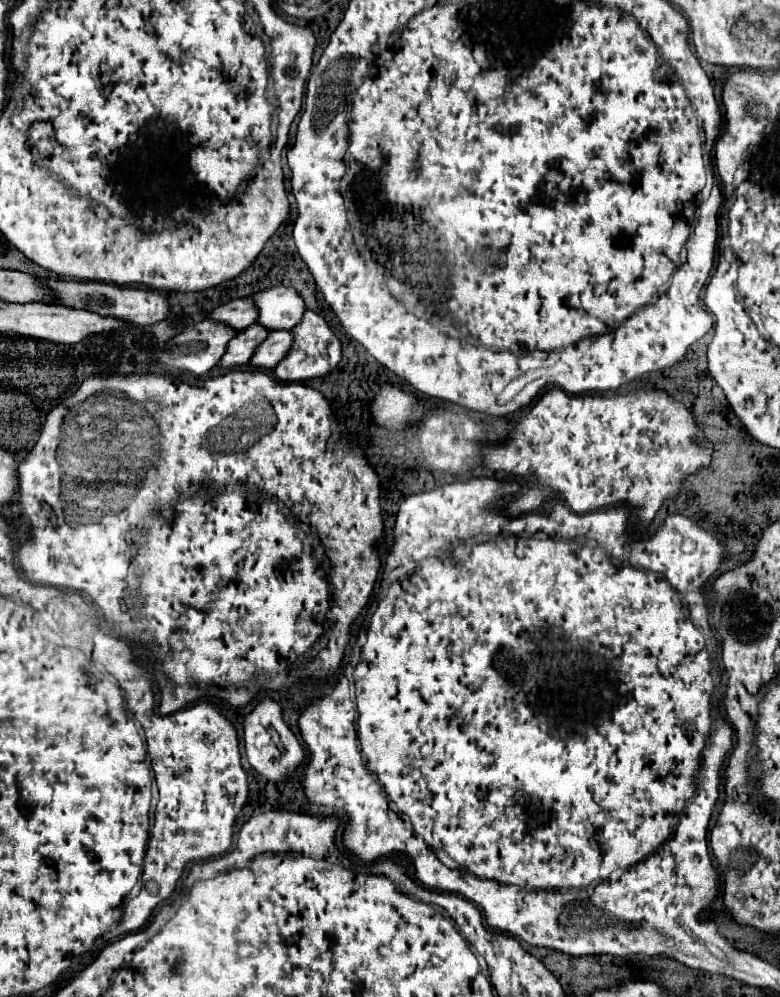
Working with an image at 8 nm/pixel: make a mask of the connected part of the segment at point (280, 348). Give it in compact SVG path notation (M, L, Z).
M268 331L266 341L258 345L248 365L252 369L274 369L274 365L278 365L278 361L286 357L290 345L292 345L290 331Z

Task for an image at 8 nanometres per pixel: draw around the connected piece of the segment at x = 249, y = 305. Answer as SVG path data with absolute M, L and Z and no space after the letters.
M244 297L244 299L236 299L230 303L218 305L216 309L208 313L208 319L224 323L234 331L242 331L256 321L256 315L258 311L254 309L254 303L248 297Z

